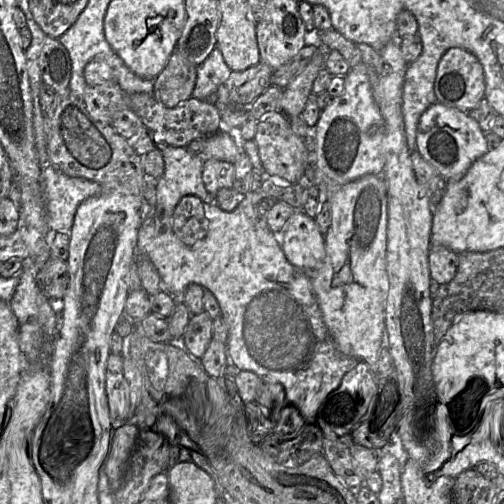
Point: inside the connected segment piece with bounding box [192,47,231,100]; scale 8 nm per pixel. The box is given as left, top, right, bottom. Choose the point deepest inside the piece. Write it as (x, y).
(211, 73)

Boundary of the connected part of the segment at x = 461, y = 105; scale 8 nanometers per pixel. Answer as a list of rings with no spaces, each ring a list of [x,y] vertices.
[[[453,47],[440,59],[434,82],[436,102],[463,112],[474,109],[485,96],[483,66],[471,52]]]

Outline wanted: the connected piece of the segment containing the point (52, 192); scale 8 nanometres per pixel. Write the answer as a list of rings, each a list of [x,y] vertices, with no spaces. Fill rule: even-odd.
[[[43,165],[41,181],[47,225],[56,232],[68,234],[78,206],[105,191],[99,183],[67,176],[52,165]]]

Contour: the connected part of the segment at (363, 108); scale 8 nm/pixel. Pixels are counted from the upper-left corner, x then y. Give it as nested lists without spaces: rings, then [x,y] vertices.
[[[362,62],[344,76],[344,90],[320,112],[315,125],[315,165],[324,176],[343,185],[366,175],[382,175],[384,120],[376,104],[366,65]]]

